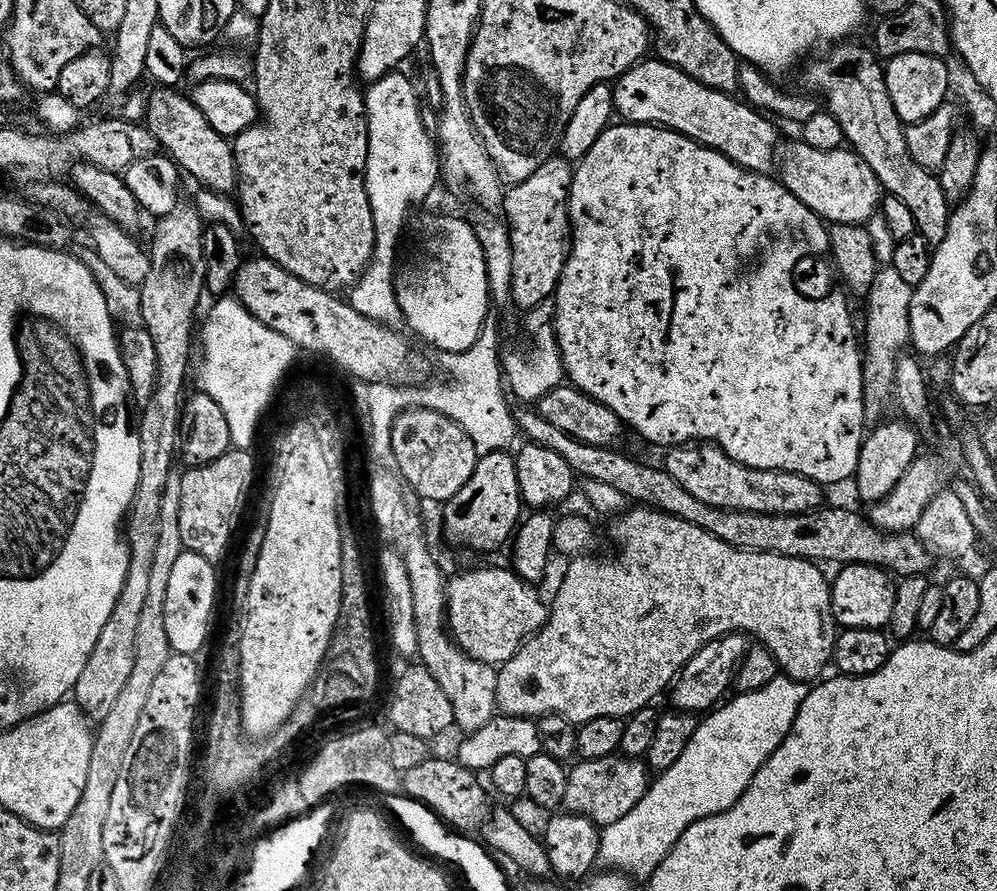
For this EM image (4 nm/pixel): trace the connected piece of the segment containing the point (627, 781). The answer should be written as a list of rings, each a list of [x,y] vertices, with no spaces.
[[[620,759],[584,760],[576,769],[571,769],[568,778],[567,803],[583,815],[591,816],[600,826],[617,824],[623,816],[630,814],[630,810],[642,802],[650,787],[650,769],[643,759]]]

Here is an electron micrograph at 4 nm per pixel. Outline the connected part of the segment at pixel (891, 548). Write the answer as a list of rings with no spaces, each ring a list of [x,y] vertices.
[[[524,408],[526,410],[518,412],[516,417],[517,427],[528,436],[531,443],[540,444],[543,448],[549,449],[556,456],[560,456],[567,461],[573,468],[573,471],[583,474],[583,472],[592,479],[593,483],[614,486],[616,490],[625,496],[629,501],[640,502],[642,506],[649,509],[666,513],[668,516],[676,516],[678,519],[690,522],[696,528],[704,532],[711,533],[718,537],[722,542],[726,542],[732,548],[746,548],[754,552],[777,552],[780,556],[799,556],[801,560],[811,560],[813,562],[825,562],[829,560],[835,566],[847,566],[849,564],[870,564],[881,570],[887,570],[889,573],[901,572],[901,577],[916,578],[921,574],[927,573],[930,568],[928,564],[929,549],[915,535],[912,534],[893,534],[883,532],[872,525],[872,521],[860,516],[856,512],[832,512],[829,516],[824,516],[812,528],[811,515],[808,514],[763,514],[760,512],[730,512],[726,508],[710,507],[692,494],[687,494],[682,486],[671,478],[670,474],[663,467],[650,466],[642,464],[640,461],[620,454],[615,449],[598,448],[592,445],[584,444],[571,433],[568,433],[561,425],[555,421],[548,420],[541,415],[538,410]]]

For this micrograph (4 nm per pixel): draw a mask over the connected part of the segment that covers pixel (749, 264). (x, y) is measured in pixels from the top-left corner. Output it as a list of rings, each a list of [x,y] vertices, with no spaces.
[[[616,122],[616,123],[613,123],[613,124],[612,124],[612,125],[611,125],[611,126],[610,126],[610,127],[609,127],[609,128],[608,128],[608,129],[607,129],[607,130],[605,130],[605,132],[603,132],[603,133],[602,133],[602,134],[601,134],[601,135],[600,135],[600,137],[599,137],[599,138],[598,138],[598,142],[594,142],[594,146],[593,146],[593,147],[592,147],[592,148],[591,148],[591,149],[590,149],[590,150],[589,150],[589,152],[588,152],[588,154],[587,154],[587,157],[586,157],[586,158],[585,158],[585,159],[583,159],[583,160],[581,160],[581,161],[579,161],[579,164],[578,164],[578,167],[577,167],[577,168],[576,168],[576,169],[575,169],[575,172],[574,172],[574,175],[573,175],[573,177],[572,177],[572,198],[571,198],[571,201],[570,201],[570,212],[571,212],[571,215],[572,215],[572,216],[573,216],[573,217],[575,217],[575,220],[574,220],[574,235],[573,235],[573,237],[572,237],[572,239],[571,239],[571,241],[570,241],[570,251],[569,251],[569,253],[568,253],[568,263],[567,263],[567,264],[565,264],[565,266],[564,266],[564,273],[563,273],[563,274],[562,274],[562,275],[561,275],[561,276],[560,276],[560,286],[559,286],[559,288],[557,288],[557,290],[556,290],[556,294],[555,294],[555,299],[556,299],[556,314],[555,314],[555,316],[554,316],[554,328],[555,328],[555,330],[556,330],[556,337],[557,337],[557,339],[558,339],[558,344],[559,344],[559,346],[560,346],[560,348],[561,348],[561,354],[562,354],[562,356],[563,356],[563,360],[564,360],[564,368],[565,368],[565,373],[566,373],[566,374],[567,374],[567,377],[568,377],[568,378],[569,378],[569,381],[570,381],[570,382],[571,382],[571,383],[572,383],[572,384],[573,384],[573,385],[574,385],[574,386],[575,386],[575,387],[577,387],[577,388],[580,388],[580,389],[582,389],[582,390],[583,390],[583,392],[584,392],[584,393],[585,393],[585,394],[586,394],[586,395],[588,395],[588,396],[591,396],[591,397],[592,397],[592,398],[594,398],[594,399],[595,399],[595,400],[596,400],[596,401],[597,401],[597,402],[599,402],[599,404],[602,404],[602,405],[604,405],[604,406],[606,406],[606,407],[607,407],[607,408],[608,408],[608,409],[610,409],[610,411],[612,411],[612,412],[613,412],[613,411],[614,411],[614,410],[615,410],[615,409],[616,409],[616,404],[620,404],[620,403],[621,403],[621,402],[622,402],[622,403],[623,403],[623,404],[624,404],[624,411],[625,411],[625,413],[626,413],[626,416],[627,416],[627,419],[628,419],[628,420],[629,420],[629,421],[630,421],[630,424],[631,424],[631,420],[630,420],[630,419],[632,419],[632,424],[633,424],[633,426],[634,426],[634,427],[636,427],[636,428],[641,428],[641,430],[642,430],[642,431],[644,431],[644,432],[645,432],[645,434],[646,434],[646,435],[648,435],[648,436],[649,436],[649,438],[650,438],[650,439],[652,439],[652,440],[661,440],[661,442],[662,442],[662,443],[664,443],[664,446],[672,446],[672,445],[675,445],[675,444],[676,444],[676,443],[677,443],[677,442],[687,442],[687,441],[690,441],[690,440],[699,440],[699,441],[701,441],[701,442],[707,442],[707,443],[709,443],[709,444],[717,444],[717,446],[719,446],[719,447],[720,447],[720,449],[721,449],[721,450],[723,450],[723,452],[724,452],[724,453],[726,453],[726,454],[727,454],[727,455],[728,455],[728,456],[729,456],[729,457],[730,457],[730,458],[734,458],[734,462],[738,462],[738,463],[739,463],[739,464],[741,464],[741,465],[742,465],[742,466],[746,466],[746,467],[747,467],[747,468],[753,468],[753,470],[754,470],[754,471],[755,471],[755,472],[770,472],[770,473],[773,473],[773,474],[785,474],[785,473],[784,473],[784,472],[792,472],[792,473],[788,473],[788,474],[791,474],[791,475],[792,475],[792,476],[793,476],[793,477],[796,477],[796,478],[803,478],[803,479],[805,479],[805,480],[807,480],[807,481],[809,481],[809,482],[815,482],[815,480],[817,480],[817,482],[818,482],[818,483],[820,483],[820,484],[840,484],[840,483],[842,483],[842,482],[843,482],[843,480],[848,480],[848,481],[851,481],[851,480],[852,480],[852,479],[853,479],[853,477],[855,477],[855,474],[856,474],[856,467],[857,467],[857,466],[858,466],[858,462],[859,462],[859,461],[860,461],[860,445],[861,445],[861,444],[863,444],[863,443],[864,443],[864,437],[865,437],[865,435],[866,435],[866,425],[865,425],[865,421],[864,421],[864,400],[863,400],[863,392],[864,392],[864,382],[863,382],[863,374],[864,374],[864,365],[865,365],[865,359],[866,359],[866,356],[865,356],[865,353],[864,353],[864,352],[863,352],[863,351],[862,351],[862,340],[861,340],[861,337],[860,337],[860,336],[859,336],[859,335],[858,335],[858,337],[856,337],[856,324],[855,324],[855,322],[854,322],[854,321],[852,321],[852,312],[851,312],[851,310],[850,310],[850,309],[848,309],[848,304],[847,304],[847,302],[846,302],[846,301],[844,301],[844,296],[845,296],[845,293],[844,293],[844,292],[843,292],[843,291],[840,291],[840,292],[841,292],[841,293],[840,293],[840,292],[828,292],[828,293],[826,293],[826,294],[825,294],[825,296],[816,296],[816,295],[818,295],[818,294],[819,294],[819,292],[820,292],[820,288],[819,288],[819,286],[818,286],[818,285],[816,285],[816,284],[804,284],[804,285],[802,285],[802,286],[801,286],[801,288],[800,288],[800,283],[802,283],[802,282],[803,282],[803,280],[828,280],[828,279],[830,279],[830,278],[831,278],[831,276],[834,276],[834,270],[833,270],[833,267],[832,267],[832,266],[831,266],[831,265],[829,265],[829,263],[828,263],[828,262],[827,262],[827,261],[824,261],[824,260],[822,260],[822,261],[819,261],[819,262],[822,262],[822,263],[820,263],[820,264],[819,264],[819,266],[818,266],[818,270],[816,270],[816,268],[815,268],[815,266],[814,266],[814,265],[813,265],[813,264],[812,264],[812,263],[811,263],[811,262],[810,262],[810,260],[809,260],[809,258],[812,258],[812,252],[811,252],[811,250],[810,250],[810,248],[809,248],[809,247],[808,247],[808,242],[807,242],[807,241],[806,241],[806,239],[805,239],[805,237],[804,237],[804,225],[805,225],[805,223],[806,223],[806,217],[804,217],[804,216],[806,216],[806,209],[805,209],[805,207],[804,207],[804,205],[803,205],[803,204],[801,204],[801,203],[800,203],[800,200],[799,200],[799,199],[798,199],[798,198],[796,198],[796,197],[795,197],[795,196],[794,196],[794,194],[792,194],[792,193],[791,193],[791,192],[790,192],[790,190],[788,190],[788,189],[786,189],[786,188],[784,188],[784,185],[783,185],[783,184],[781,184],[781,183],[780,183],[780,181],[779,181],[779,179],[776,179],[776,178],[773,178],[773,177],[772,177],[772,176],[771,176],[771,175],[768,175],[768,174],[757,174],[757,173],[755,173],[755,172],[747,172],[747,171],[746,171],[746,169],[744,169],[744,168],[740,168],[740,167],[739,167],[739,166],[737,166],[737,165],[736,165],[736,164],[735,164],[735,163],[734,163],[734,162],[730,162],[730,161],[729,161],[729,160],[728,160],[728,159],[726,159],[726,157],[724,157],[724,156],[723,156],[723,154],[722,154],[722,153],[721,153],[721,152],[716,152],[716,151],[714,151],[714,150],[713,150],[713,148],[704,148],[704,147],[703,147],[703,146],[702,146],[702,145],[700,145],[700,144],[699,144],[699,143],[698,143],[698,142],[694,142],[694,141],[693,141],[693,140],[692,140],[692,139],[690,139],[690,138],[689,138],[689,137],[688,137],[688,136],[683,136],[683,134],[681,134],[681,133],[680,133],[680,132],[673,132],[673,131],[672,131],[672,129],[671,129],[671,128],[669,128],[669,127],[667,127],[667,126],[661,126],[661,125],[659,125],[659,124],[654,124],[654,123],[651,123],[651,122]]]

